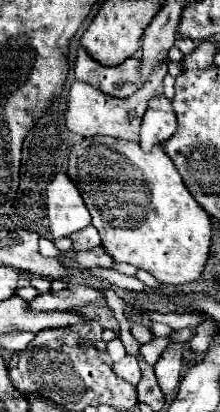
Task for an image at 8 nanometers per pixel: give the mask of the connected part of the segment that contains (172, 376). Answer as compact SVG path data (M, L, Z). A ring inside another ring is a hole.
M169 344L165 352L161 354L159 362L155 364L155 376L159 382L159 388L165 396L171 396L181 380L181 354L183 344Z

